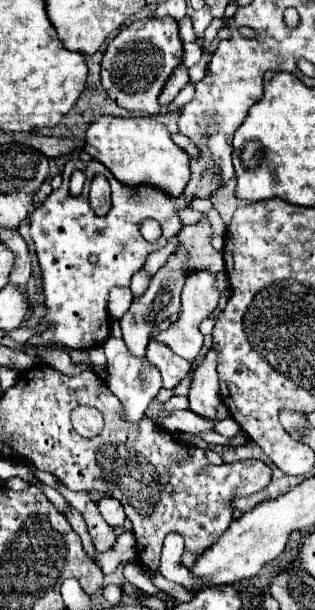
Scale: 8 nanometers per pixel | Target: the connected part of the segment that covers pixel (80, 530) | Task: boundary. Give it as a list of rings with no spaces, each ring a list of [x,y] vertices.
[[[68,509],[65,514],[65,517],[71,524],[72,528],[80,536],[82,540],[82,545],[88,556],[95,559],[96,549],[91,541],[90,535],[87,531],[86,523],[81,514],[75,509]]]

